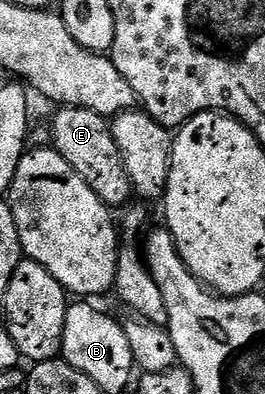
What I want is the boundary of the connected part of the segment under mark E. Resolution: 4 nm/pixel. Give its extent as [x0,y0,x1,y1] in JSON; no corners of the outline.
[51,106,134,208]

